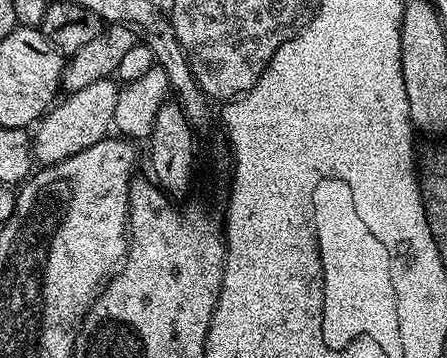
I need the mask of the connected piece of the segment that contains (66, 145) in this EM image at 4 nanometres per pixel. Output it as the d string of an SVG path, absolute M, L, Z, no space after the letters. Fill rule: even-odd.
M104 77L95 83L91 83L88 87L83 87L79 91L69 93L62 105L60 103L54 104L36 126L36 129L38 128L37 134L35 132L32 134L31 144L33 146L34 158L42 166L54 165L71 155L75 155L79 151L83 151L87 147L91 147L95 143L99 143L104 137L110 136L113 129L115 99L117 98L118 88L119 85L116 80Z

